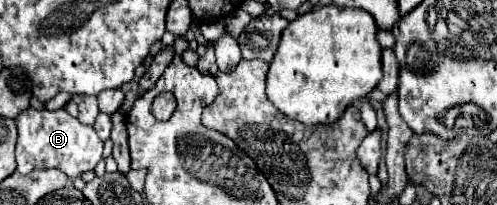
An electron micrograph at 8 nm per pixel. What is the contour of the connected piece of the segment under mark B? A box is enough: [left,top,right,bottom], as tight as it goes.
[16,107,102,179]

